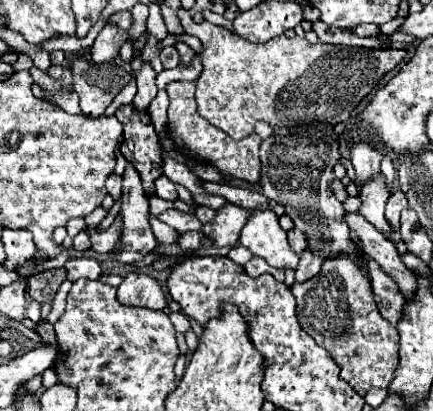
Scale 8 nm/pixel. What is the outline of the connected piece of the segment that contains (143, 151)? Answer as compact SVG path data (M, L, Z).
M131 104L121 106L115 116L123 124L125 136L121 154L139 172L145 192L149 194L153 192L153 182L161 176L161 146L151 116L147 110L137 110Z

